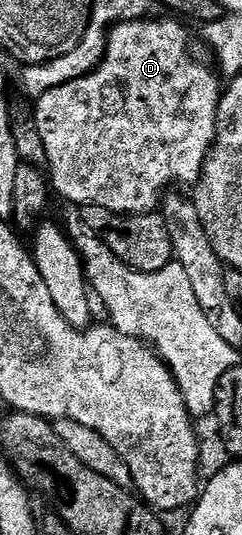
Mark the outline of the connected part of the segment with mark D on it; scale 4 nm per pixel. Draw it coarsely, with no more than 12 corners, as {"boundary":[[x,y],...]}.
{"boundary":[[169,16],[118,22],[33,115],[52,189],[120,214],[192,187],[223,82]]}

